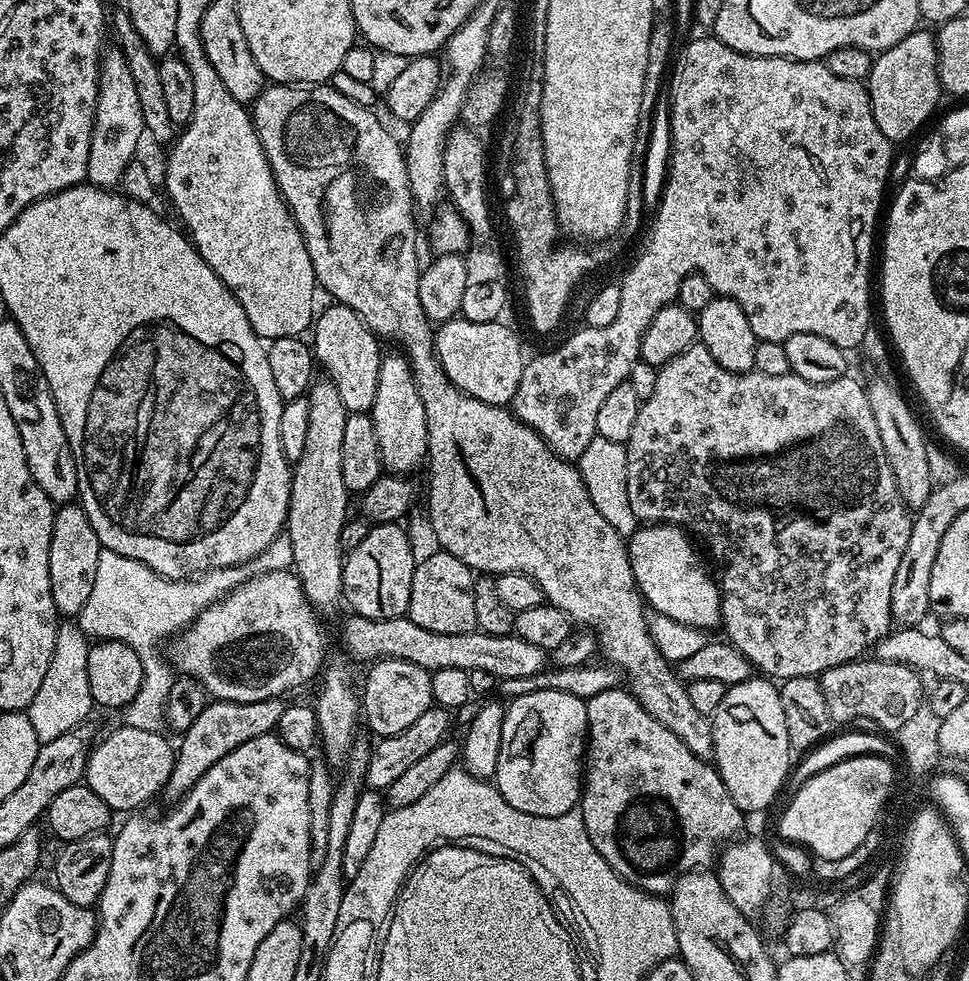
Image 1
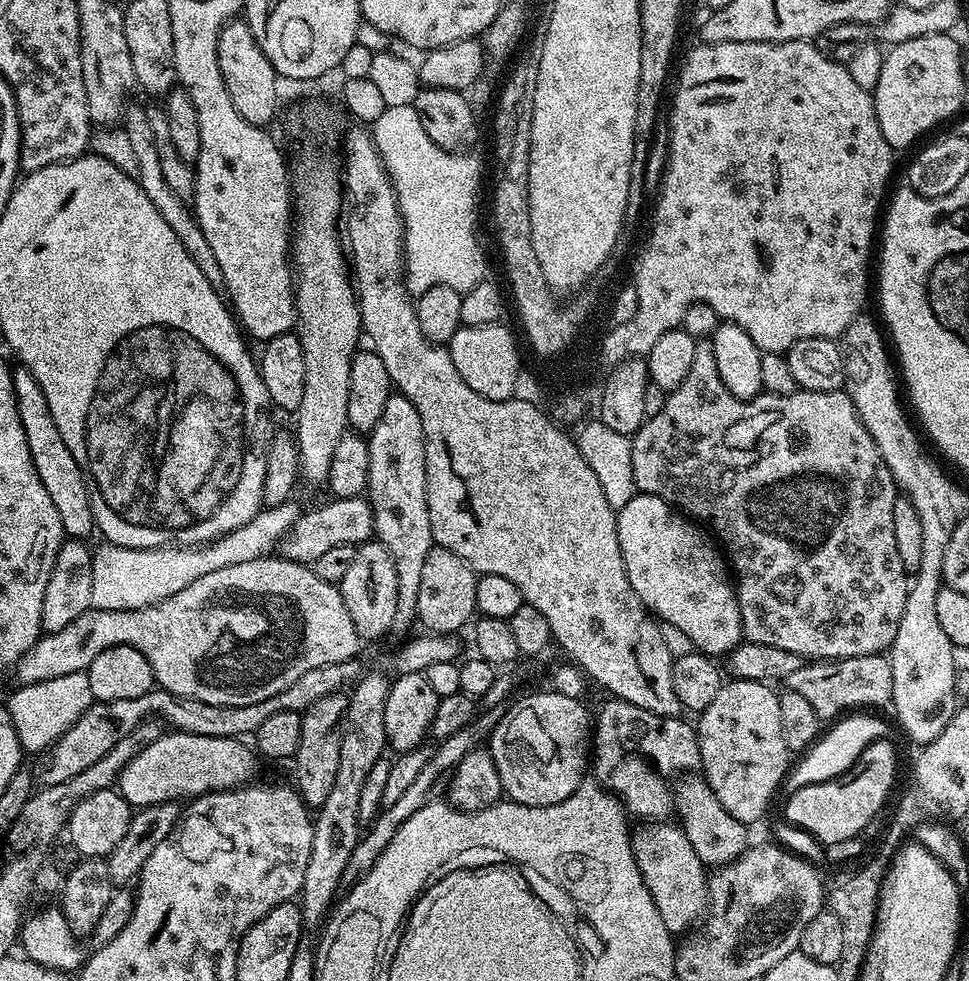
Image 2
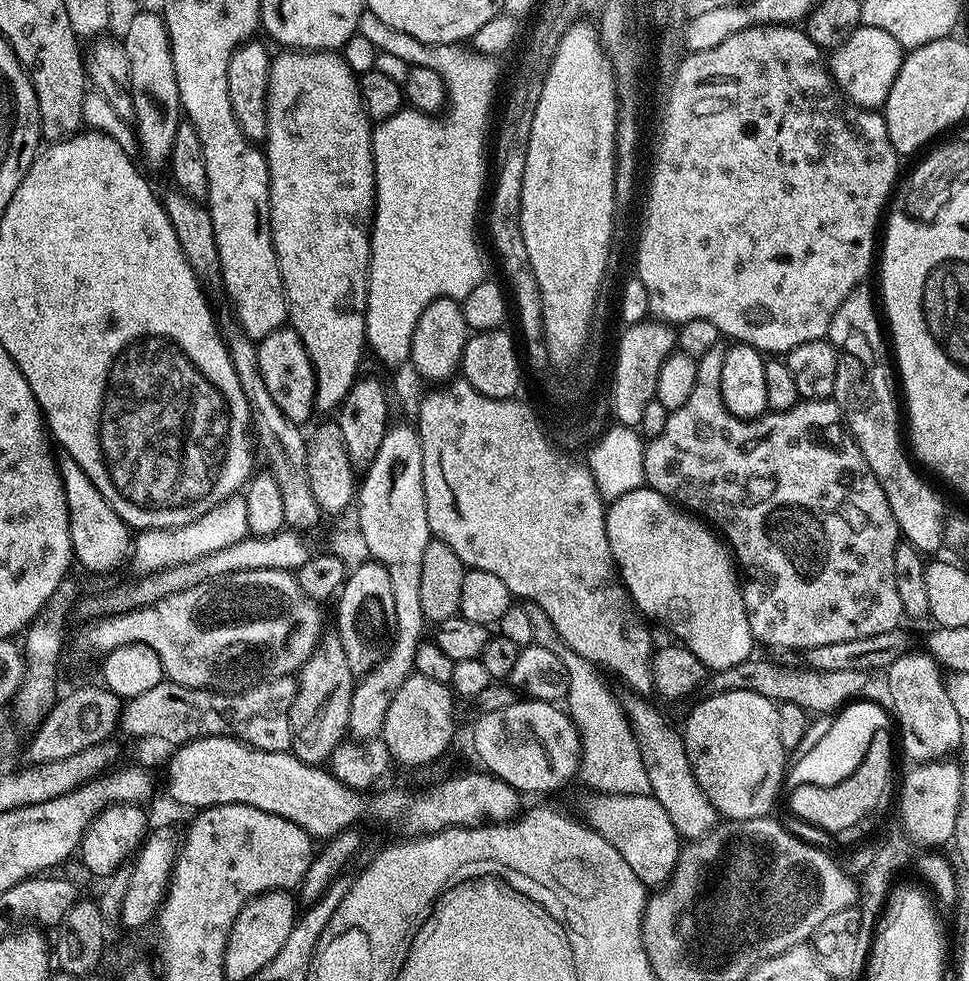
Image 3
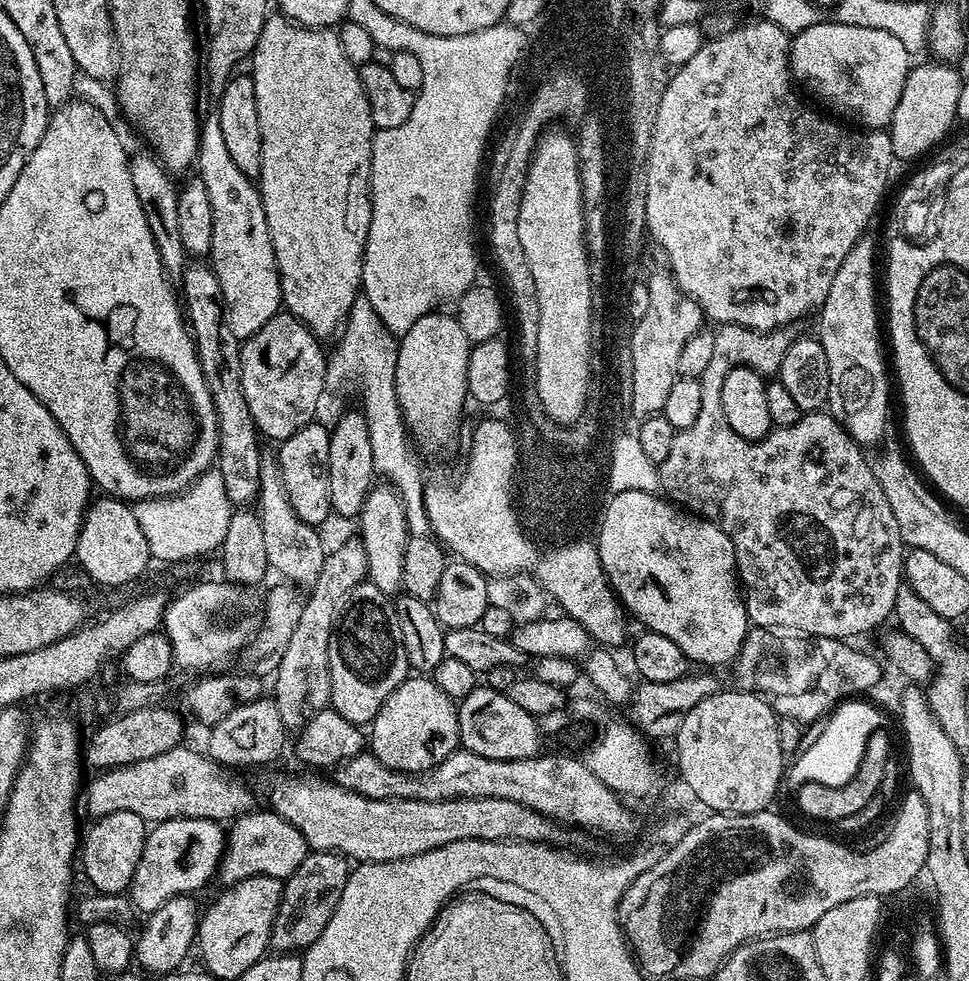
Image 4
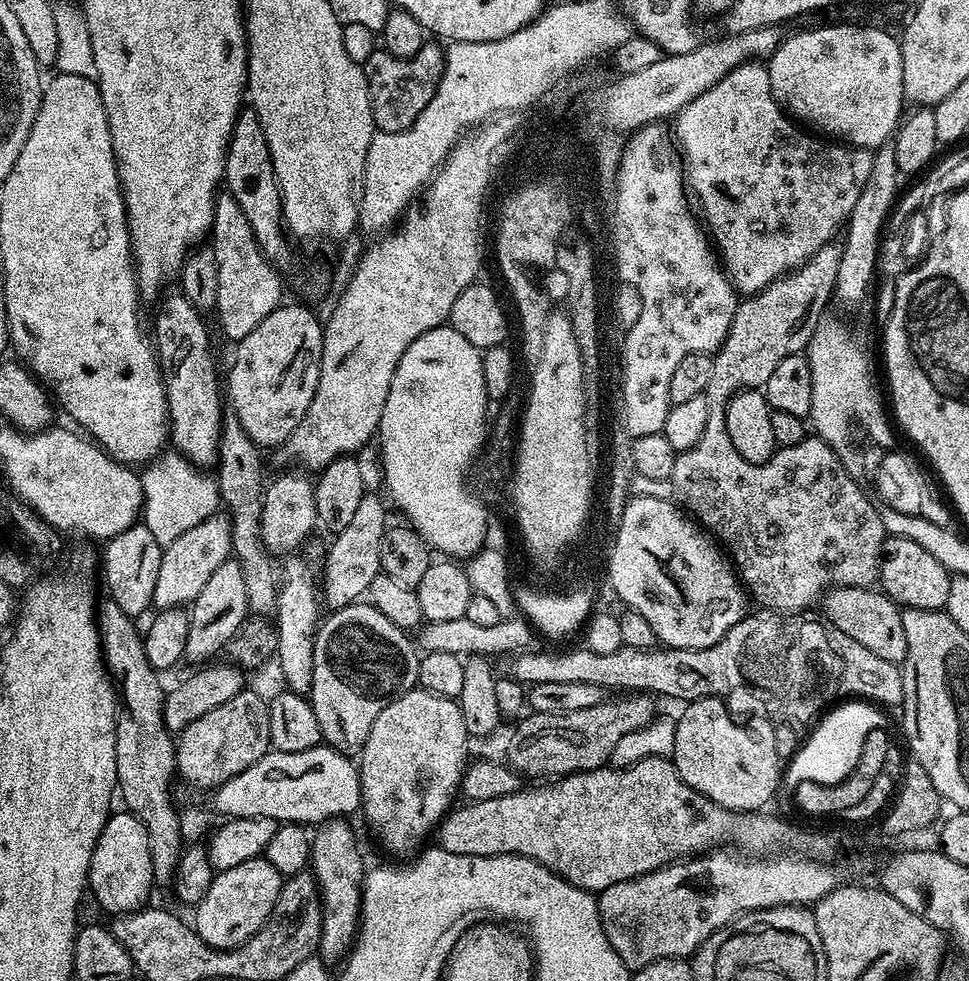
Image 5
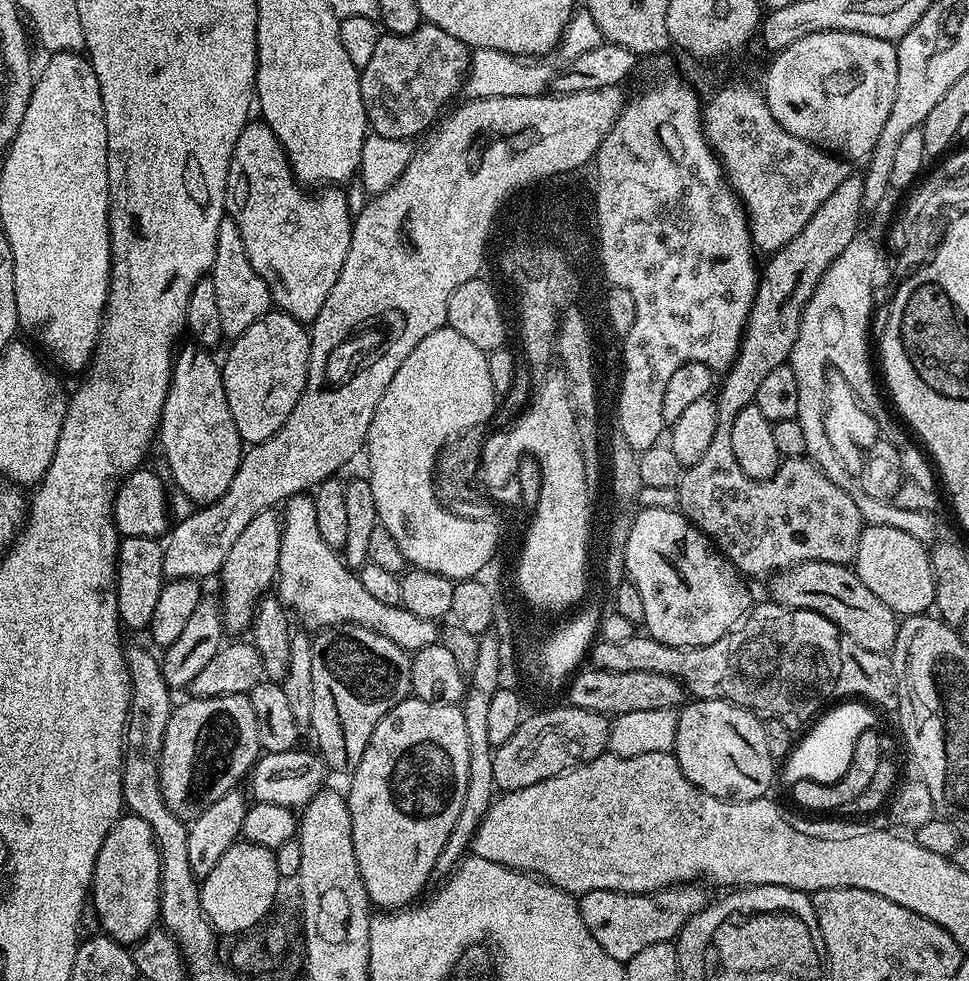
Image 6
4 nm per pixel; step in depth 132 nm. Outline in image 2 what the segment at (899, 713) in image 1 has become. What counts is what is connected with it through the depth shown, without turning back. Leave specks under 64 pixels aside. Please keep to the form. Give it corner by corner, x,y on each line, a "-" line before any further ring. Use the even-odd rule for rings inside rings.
877,654
875,656
855,656
854,658
842,658
841,660
818,660
815,662
805,662
800,670
796,670
789,674
786,679
786,688
789,692
797,692
802,694
802,698
806,698
806,702
810,702
810,707
814,709
814,714
818,714
818,718
822,722
832,722
837,718
843,717
845,714
851,713
853,710
880,710
885,706
891,705
892,702
892,691
894,690
894,674
892,673
892,667
888,661
887,655

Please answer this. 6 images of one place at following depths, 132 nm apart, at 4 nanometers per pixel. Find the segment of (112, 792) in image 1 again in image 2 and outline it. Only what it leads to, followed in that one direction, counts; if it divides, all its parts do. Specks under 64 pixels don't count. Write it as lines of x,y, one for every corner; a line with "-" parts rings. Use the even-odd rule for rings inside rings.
179,730
160,736
158,742
150,742
142,754
138,754
122,770
118,791
133,809
139,810
151,804
171,804
183,801
183,796
195,798
208,792
227,792
251,781
256,772
258,756
240,738
214,738
199,736

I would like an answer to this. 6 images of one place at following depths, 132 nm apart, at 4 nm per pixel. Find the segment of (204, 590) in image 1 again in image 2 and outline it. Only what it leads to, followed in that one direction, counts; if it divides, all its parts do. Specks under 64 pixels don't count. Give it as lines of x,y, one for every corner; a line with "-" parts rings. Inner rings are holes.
290,499
284,504
279,504
274,508
265,507
263,511
255,516
246,526
242,526
238,530
234,530
228,536
223,536
221,540
215,541
203,546
197,546
195,548
177,548
175,546
169,546
166,548
123,548
117,544
109,544
107,542
101,543
101,548
98,547
92,553
92,561
94,562
94,587
90,598
92,599
92,607
98,610
138,610
139,608
145,608
151,604
157,604
162,602
166,598
170,598
174,594
178,594
180,590
186,590
186,586
190,586
192,582
198,582
198,578
202,578
202,574
214,574
214,570
222,570
222,566
234,566
238,562
250,562
256,560
258,557
271,553
273,549
279,545
281,538
286,534
286,530
290,530
290,526
294,526
294,522
300,517
302,508
301,505
296,505
295,499

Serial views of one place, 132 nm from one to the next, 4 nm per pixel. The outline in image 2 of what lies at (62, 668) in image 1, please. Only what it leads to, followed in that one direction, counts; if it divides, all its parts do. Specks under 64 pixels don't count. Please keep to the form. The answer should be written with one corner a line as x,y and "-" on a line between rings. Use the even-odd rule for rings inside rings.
75,672
50,678
45,682
21,685
16,692
7,697
8,713
14,722
15,732
18,734
19,744
25,753
45,751
55,743
92,703
90,682
87,673

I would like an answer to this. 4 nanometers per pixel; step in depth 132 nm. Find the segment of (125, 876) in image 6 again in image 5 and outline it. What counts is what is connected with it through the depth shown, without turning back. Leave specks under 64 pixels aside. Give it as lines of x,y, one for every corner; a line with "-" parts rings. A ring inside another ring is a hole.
118,812
109,815
104,823
102,834
92,851
88,871
88,888
98,898
101,909
109,914
133,912
145,907
149,903
148,895
154,889
150,838
146,834
146,826
142,826
139,818
131,812

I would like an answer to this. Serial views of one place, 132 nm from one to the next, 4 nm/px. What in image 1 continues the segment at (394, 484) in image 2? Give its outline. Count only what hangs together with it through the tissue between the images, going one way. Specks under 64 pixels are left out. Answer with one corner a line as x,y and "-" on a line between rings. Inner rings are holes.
403,354
385,355
378,370
378,394
370,413
374,434
378,434
380,463
389,473
412,474
416,467
428,459
428,427
426,410
416,389
408,359

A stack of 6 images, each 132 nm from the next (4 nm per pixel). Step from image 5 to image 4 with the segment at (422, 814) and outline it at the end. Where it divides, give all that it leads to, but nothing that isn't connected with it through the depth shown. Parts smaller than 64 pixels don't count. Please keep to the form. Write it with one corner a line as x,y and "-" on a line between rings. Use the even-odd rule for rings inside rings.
424,674
403,680
386,698
370,725
370,751
382,763
399,772
425,772
442,762
460,744
460,714
450,697

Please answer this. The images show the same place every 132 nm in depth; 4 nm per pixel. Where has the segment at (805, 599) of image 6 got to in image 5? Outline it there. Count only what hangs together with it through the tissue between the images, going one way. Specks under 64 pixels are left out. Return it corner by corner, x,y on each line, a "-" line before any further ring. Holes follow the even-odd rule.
836,588
827,593
823,604
827,621
842,630
845,639
858,642
883,660
897,665
903,663
908,647
906,630
902,627
902,610
887,593
874,588

